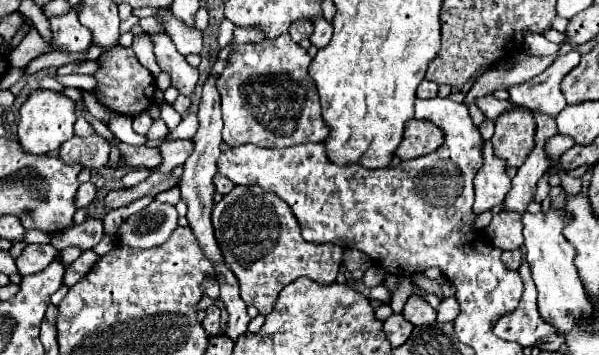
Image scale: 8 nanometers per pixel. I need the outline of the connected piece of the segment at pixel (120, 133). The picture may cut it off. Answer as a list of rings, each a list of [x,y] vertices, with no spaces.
[[[118,115],[110,121],[108,127],[121,142],[134,146],[146,144],[146,136],[142,136],[134,132],[131,117]]]

